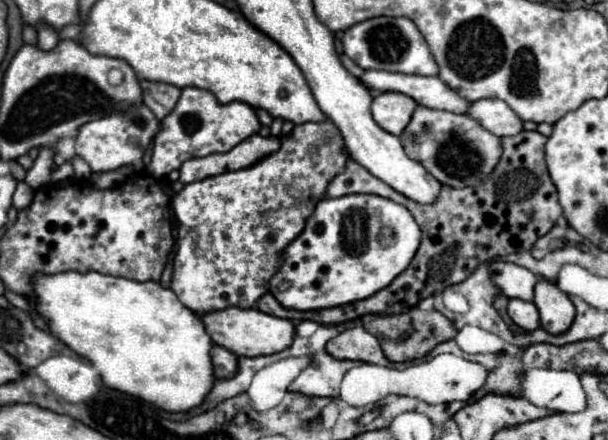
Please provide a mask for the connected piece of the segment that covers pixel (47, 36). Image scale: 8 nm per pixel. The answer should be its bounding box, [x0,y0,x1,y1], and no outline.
[38,26,58,52]

